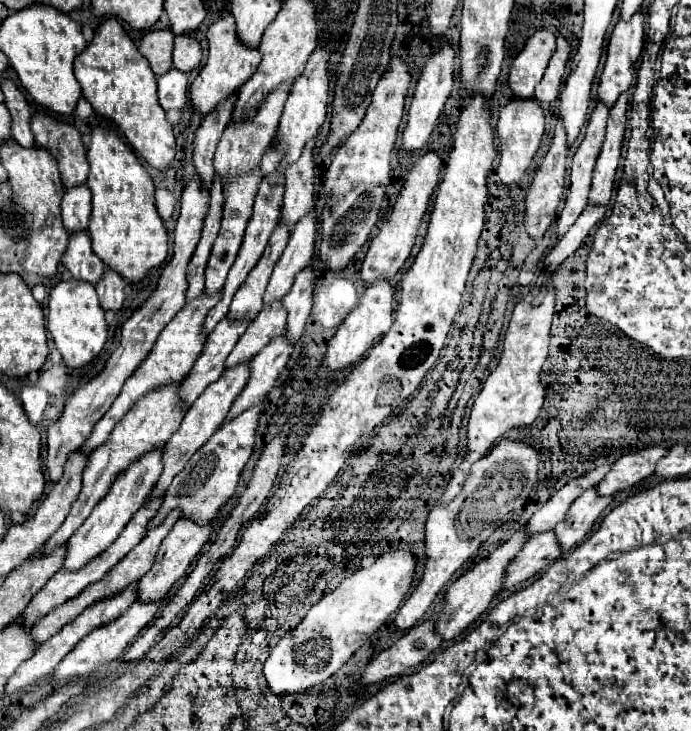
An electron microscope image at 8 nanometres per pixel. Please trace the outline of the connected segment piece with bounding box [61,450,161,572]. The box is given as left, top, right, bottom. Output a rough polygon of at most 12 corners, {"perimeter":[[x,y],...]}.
{"perimeter":[[161,450],[121,474],[69,538],[61,570],[105,552],[161,476]]}

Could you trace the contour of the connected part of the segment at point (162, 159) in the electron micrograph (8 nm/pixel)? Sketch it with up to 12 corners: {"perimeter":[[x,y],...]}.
{"perimeter":[[117,18],[75,58],[93,110],[149,166],[167,170],[175,134],[155,74]]}

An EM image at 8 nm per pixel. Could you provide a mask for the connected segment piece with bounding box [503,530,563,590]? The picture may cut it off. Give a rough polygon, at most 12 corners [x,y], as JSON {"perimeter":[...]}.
{"perimeter":[[553,530],[535,534],[507,566],[509,590],[563,554]]}

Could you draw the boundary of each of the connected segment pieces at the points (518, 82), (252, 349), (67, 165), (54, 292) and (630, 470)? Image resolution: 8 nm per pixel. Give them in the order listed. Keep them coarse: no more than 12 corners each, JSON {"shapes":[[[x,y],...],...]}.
{"shapes":[[[535,32],[509,70],[519,98],[533,98],[555,50],[555,36]],[[281,302],[263,306],[227,356],[225,370],[249,362],[285,332]],[[31,118],[35,142],[57,160],[65,186],[87,180],[85,146],[73,124]],[[91,282],[51,288],[47,330],[71,368],[107,342]],[[667,446],[623,454],[597,484],[599,494],[617,494],[655,472]]]}

